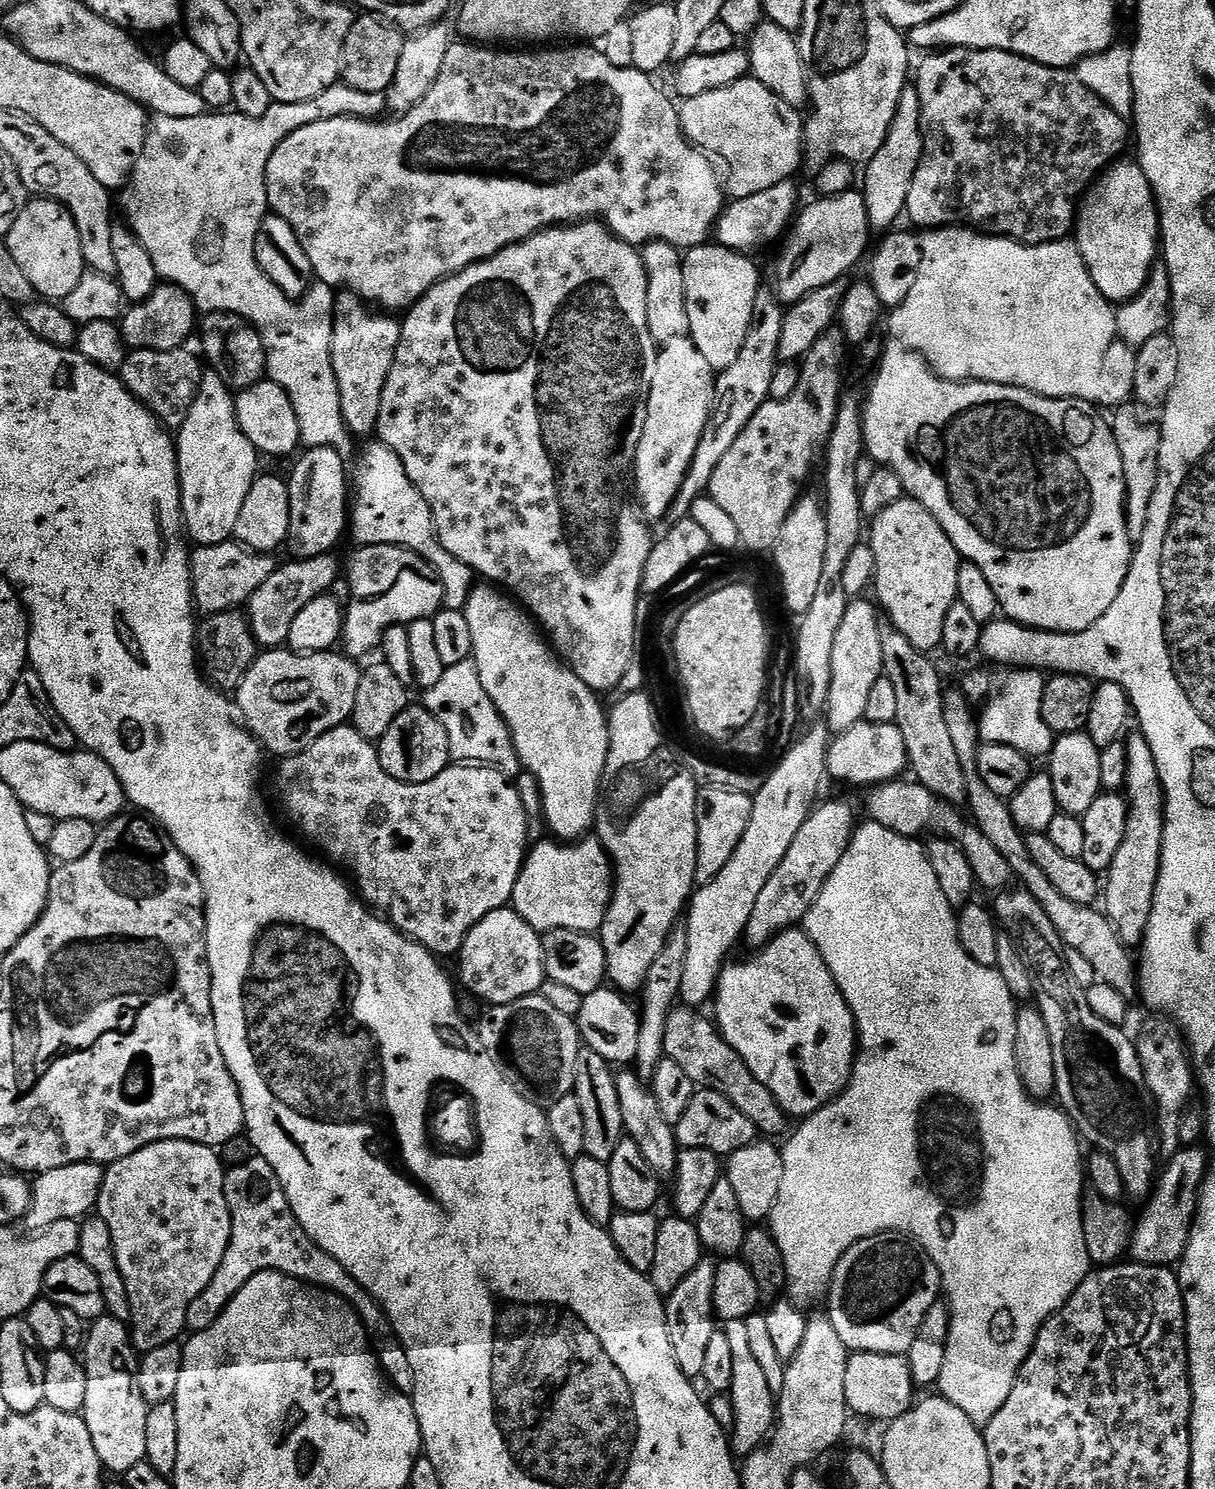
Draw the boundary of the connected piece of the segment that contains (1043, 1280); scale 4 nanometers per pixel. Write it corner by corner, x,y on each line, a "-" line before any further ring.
861,823
853,832
852,841
848,843
848,849
842,854
838,866
822,886
814,906
810,906
802,921
803,931
808,933
814,946
818,946
834,982
838,982
838,990
842,990
854,1014
858,1047
852,1077
841,1096
819,1108
813,1116
807,1117
801,1123
804,1125
783,1141
782,1186
778,1186
778,1202
770,1217
770,1231
778,1242
778,1250
782,1250
782,1262
788,1275
787,1295
797,1306
809,1306
819,1300
821,1303
827,1297
834,1270
850,1246
871,1240
877,1234
899,1234
915,1241
920,1251
929,1256
934,1266
938,1266
942,1296
950,1317
946,1362
942,1362
938,1385
939,1395
958,1406
958,1410
962,1410
962,1414
966,1414
966,1418
973,1420
977,1426
983,1426
990,1422
990,1418
994,1418
994,1414
998,1414
998,1410
1002,1410
1002,1402
1010,1398
1018,1370
1031,1354
1042,1325
1088,1277
1090,1265
1086,1254
1086,1238
1082,1234
1086,1168
1082,1163
1082,1152
1080,1156
1081,1141
1068,1115
1059,1107
1051,1108
1051,1103
1032,1099
1022,1086
1014,1058
1018,1001
1010,994
1010,986
1006,986
995,968
978,966
978,962
974,962
974,958
962,950
958,938
957,909
952,908
942,895
942,886
938,886
934,866
930,866
925,845
920,843
919,839
886,830
886,826
881,824

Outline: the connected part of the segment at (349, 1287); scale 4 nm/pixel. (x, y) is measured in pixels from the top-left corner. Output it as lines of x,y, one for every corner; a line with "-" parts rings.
253,1158
236,1168
228,1168
224,1189
232,1219
230,1242
226,1246
218,1274
214,1274
214,1278
210,1278
210,1286
206,1286
206,1290
202,1290
202,1294
198,1294
194,1302
190,1302
190,1310
186,1314
187,1331
194,1333
209,1328
220,1317
225,1306
235,1298
238,1290
242,1290
242,1286
246,1286
250,1278
254,1278
254,1274
281,1272
317,1290
333,1292
351,1304
364,1324
369,1341
374,1342
381,1372
397,1392
412,1393
414,1374
410,1370
410,1358
406,1358
406,1350
396,1339
396,1331
392,1329
387,1314
339,1262
330,1258
330,1254
326,1254
326,1250
317,1246
308,1237
306,1230
302,1230
298,1218
294,1218
294,1210
290,1210
282,1182
278,1182
278,1174
274,1174
270,1162

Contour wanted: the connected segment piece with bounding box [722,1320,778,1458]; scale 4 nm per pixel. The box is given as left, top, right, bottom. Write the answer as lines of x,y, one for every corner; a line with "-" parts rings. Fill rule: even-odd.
729,1320
723,1325
726,1342
730,1342
730,1359
734,1361
732,1399
732,1428
730,1424
730,1447
737,1457
747,1458
771,1437
778,1415
778,1400
766,1383
758,1361
750,1350
746,1331
746,1320

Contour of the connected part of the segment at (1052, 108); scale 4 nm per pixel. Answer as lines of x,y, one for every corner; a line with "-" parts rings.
945,48
943,50
933,51
920,64
920,69
914,72
914,87
918,94
918,102
922,106
920,115
920,133
922,134
922,158
918,162
918,170
914,174
914,182
910,182
910,194
908,195
908,206
906,209
907,219
912,219
920,227
920,230
935,230
945,226
967,226
973,230
979,230
981,233
990,236
1002,236
1010,240
1016,240
1019,244
1053,244
1055,240
1063,240
1073,231
1074,225
1078,219
1078,201
1088,191
1090,185
1103,173
1109,164
1113,163
1121,155
1120,152
1127,144
1130,144
1130,124
1127,119
1119,117
1106,104
1102,98
1094,94
1092,90
1087,89
1076,77
1075,71
1066,68
1051,68
1045,64
1039,64
1033,60
1027,60
1024,56
1019,56
1006,50
978,50
977,48

